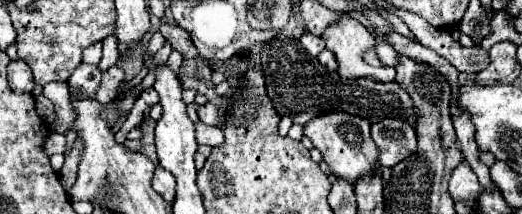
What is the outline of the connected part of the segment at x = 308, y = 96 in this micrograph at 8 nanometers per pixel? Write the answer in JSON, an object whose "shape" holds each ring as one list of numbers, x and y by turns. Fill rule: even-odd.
{"shape":[[277,34,275,38,261,44,261,68,267,82,267,94,281,116,291,116,295,124,305,124,327,112,349,112,369,122,383,118,399,118,417,126,419,112,413,108,411,96,397,82,379,82,373,78,347,78,345,82,337,72,329,72,311,58,299,40,289,34]]}

